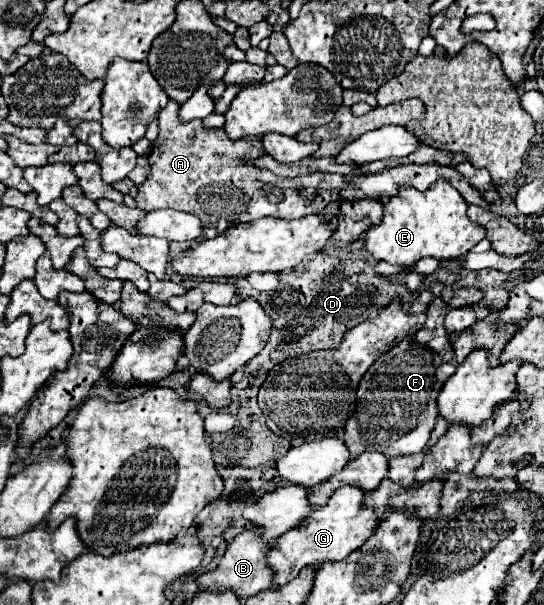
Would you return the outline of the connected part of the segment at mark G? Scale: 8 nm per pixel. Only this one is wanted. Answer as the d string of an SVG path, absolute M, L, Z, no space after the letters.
M344 485L330 497L330 501L324 507L316 509L308 519L304 519L300 527L294 527L292 531L286 531L284 535L280 535L280 539L276 539L270 545L270 551L266 555L266 565L272 567L274 571L272 587L274 589L284 587L300 573L302 567L318 565L324 561L342 561L352 551L362 547L362 543L378 527L376 513L362 505L364 497L366 497L364 491L360 491L358 487Z

